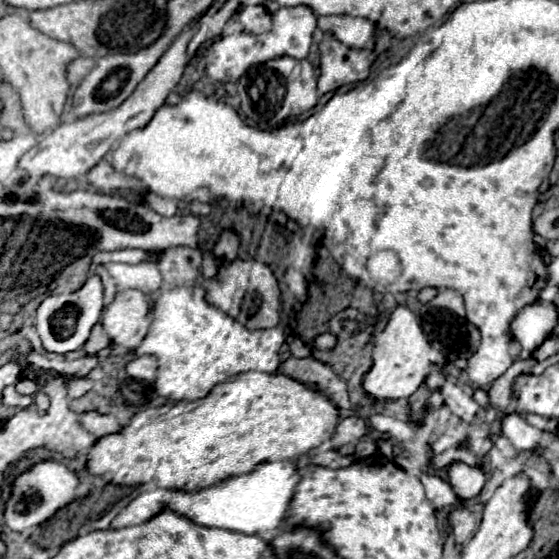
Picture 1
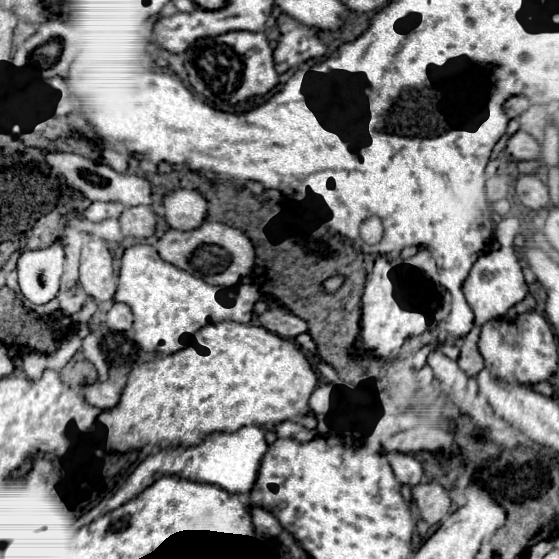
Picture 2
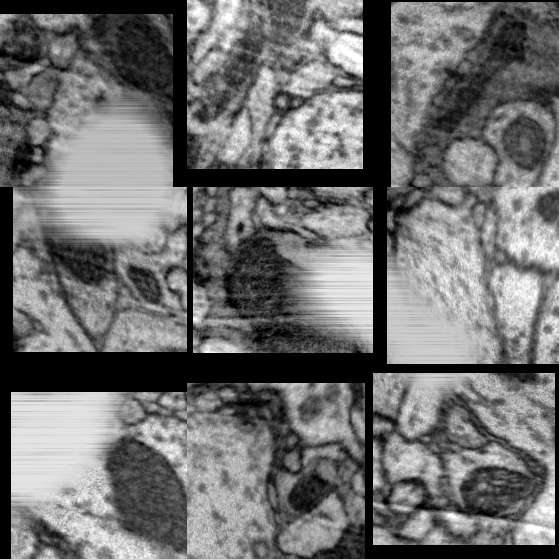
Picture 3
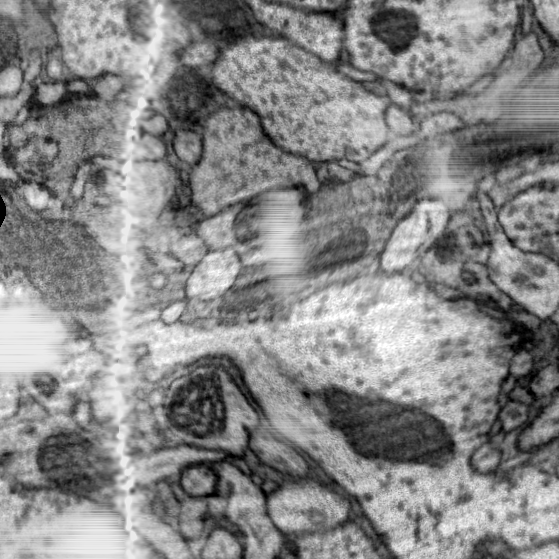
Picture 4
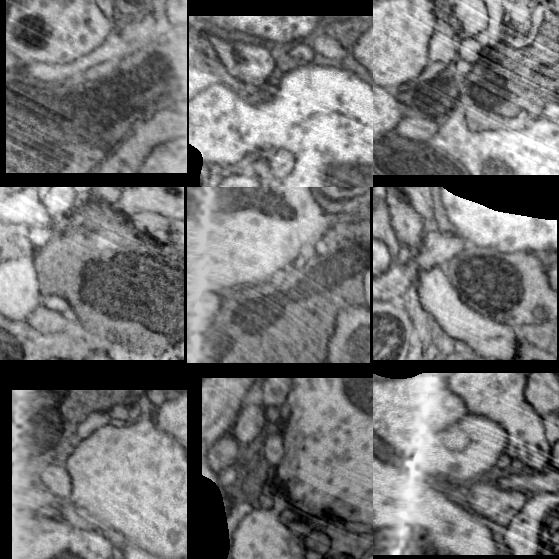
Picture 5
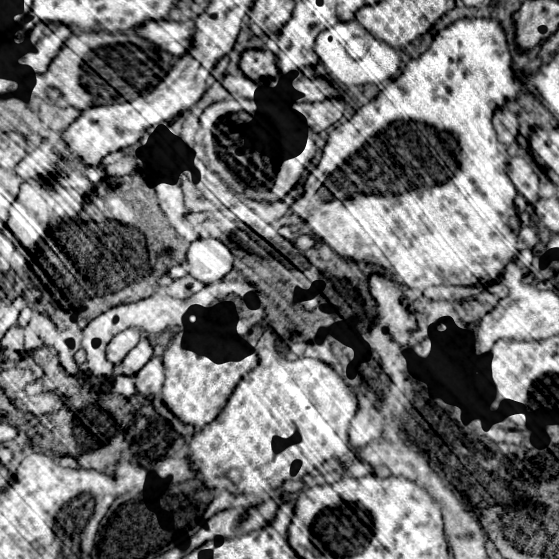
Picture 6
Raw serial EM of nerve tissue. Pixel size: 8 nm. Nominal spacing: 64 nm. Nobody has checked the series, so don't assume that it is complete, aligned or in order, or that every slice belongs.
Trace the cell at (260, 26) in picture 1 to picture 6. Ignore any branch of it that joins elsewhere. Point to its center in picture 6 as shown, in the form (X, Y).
(258, 65)

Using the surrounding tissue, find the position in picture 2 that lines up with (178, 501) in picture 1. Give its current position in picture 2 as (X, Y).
(173, 462)

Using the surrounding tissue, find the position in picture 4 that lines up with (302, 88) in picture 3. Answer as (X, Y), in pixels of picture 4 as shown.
(508, 70)

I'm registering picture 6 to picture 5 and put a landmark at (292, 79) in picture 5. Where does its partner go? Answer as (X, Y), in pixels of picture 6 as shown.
(501, 29)

